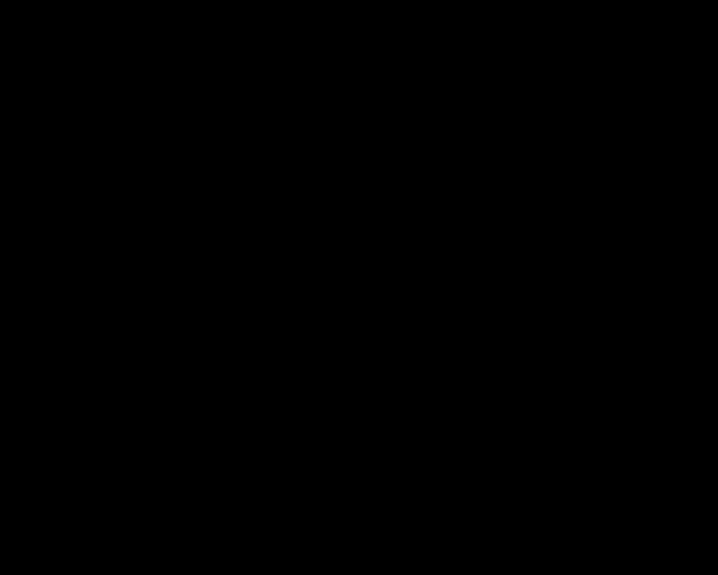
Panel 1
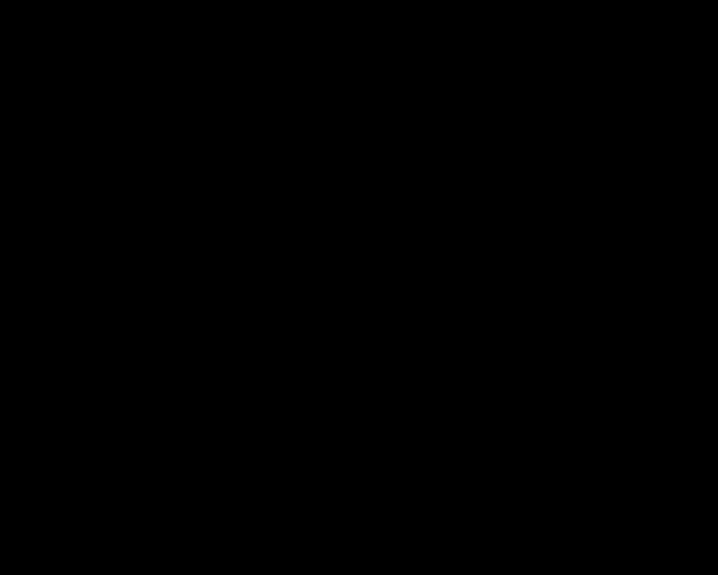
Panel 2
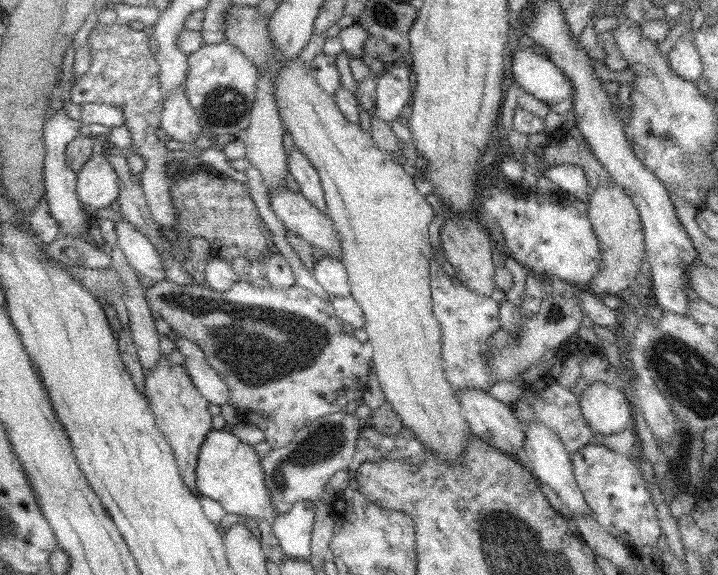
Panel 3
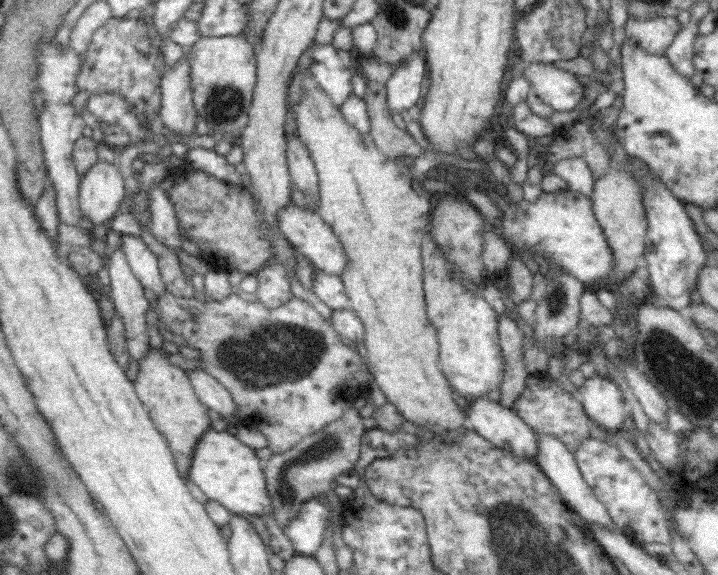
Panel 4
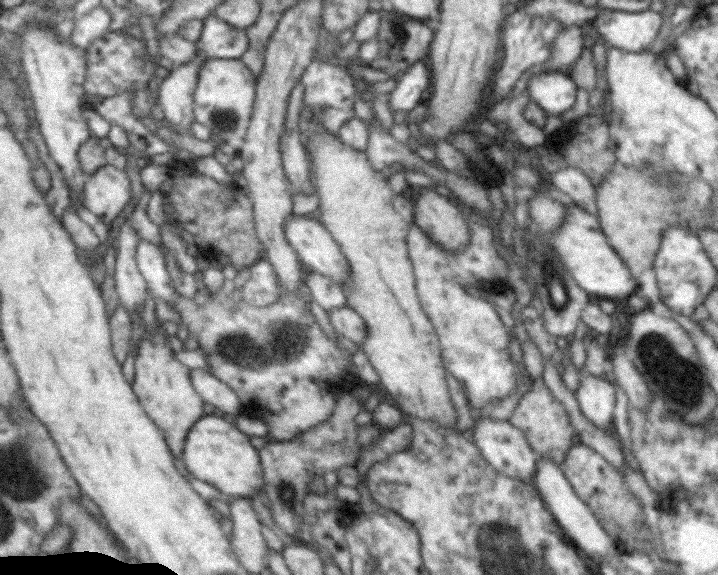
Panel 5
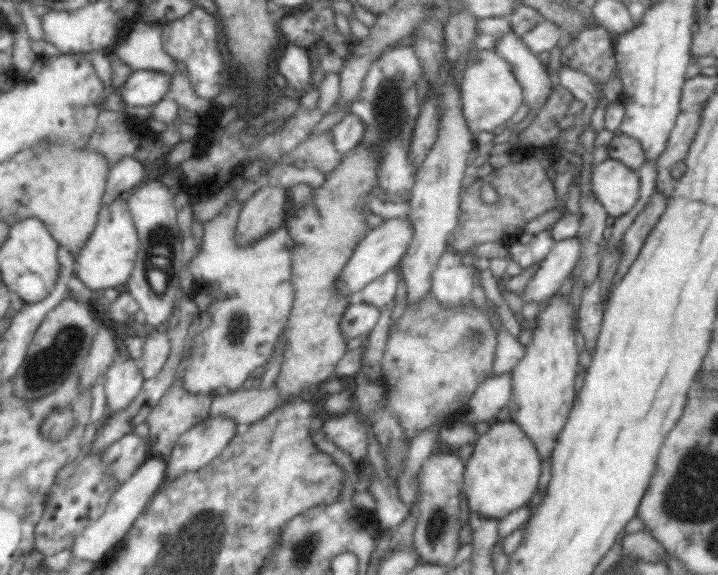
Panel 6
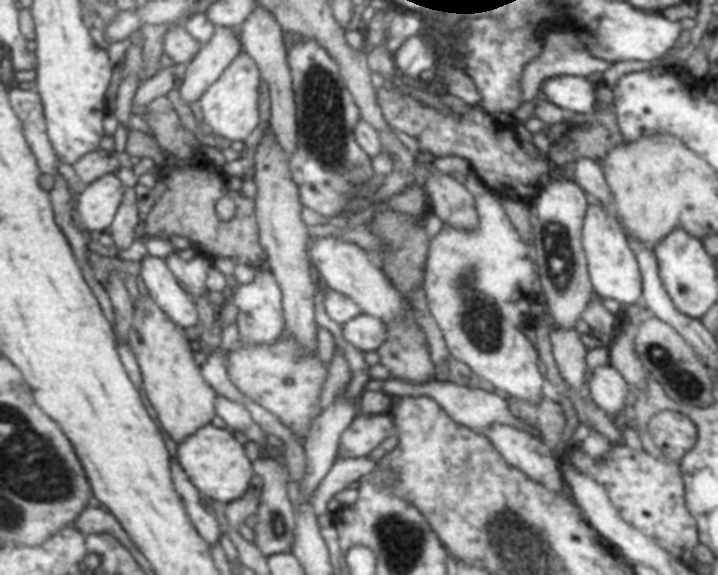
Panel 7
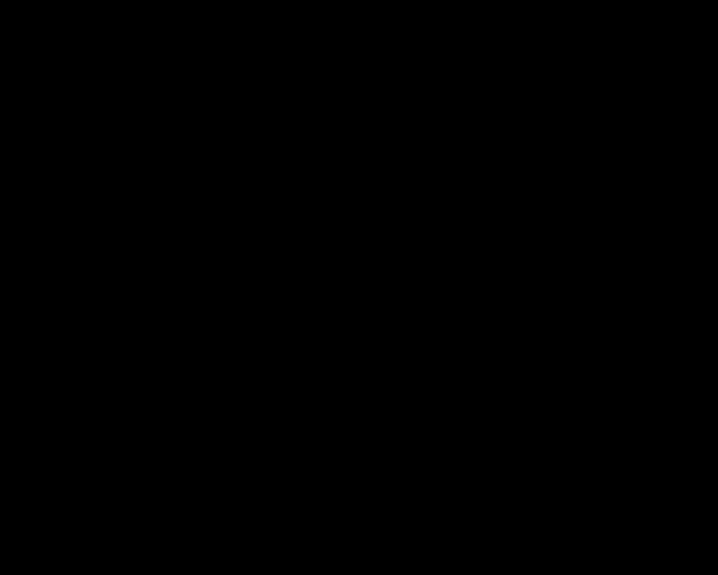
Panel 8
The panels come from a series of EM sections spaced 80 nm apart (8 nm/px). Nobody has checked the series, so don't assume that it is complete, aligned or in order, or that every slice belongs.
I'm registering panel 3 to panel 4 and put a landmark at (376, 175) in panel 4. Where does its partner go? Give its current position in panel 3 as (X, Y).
(379, 175)

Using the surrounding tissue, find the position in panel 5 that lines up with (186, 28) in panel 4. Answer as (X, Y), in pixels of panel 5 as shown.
(185, 46)

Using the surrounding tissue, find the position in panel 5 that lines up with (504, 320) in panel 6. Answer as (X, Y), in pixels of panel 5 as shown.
(205, 329)

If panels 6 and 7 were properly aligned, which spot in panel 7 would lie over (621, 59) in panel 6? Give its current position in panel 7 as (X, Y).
(104, 73)

